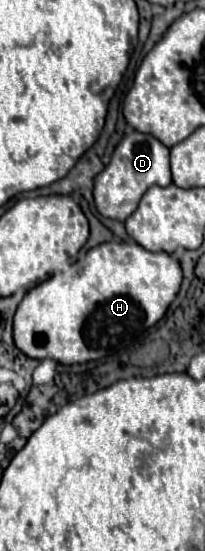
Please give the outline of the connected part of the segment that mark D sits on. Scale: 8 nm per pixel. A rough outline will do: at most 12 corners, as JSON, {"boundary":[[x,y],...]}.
{"boundary":[[130,131],[94,177],[98,213],[126,221],[170,185],[156,137]]}

